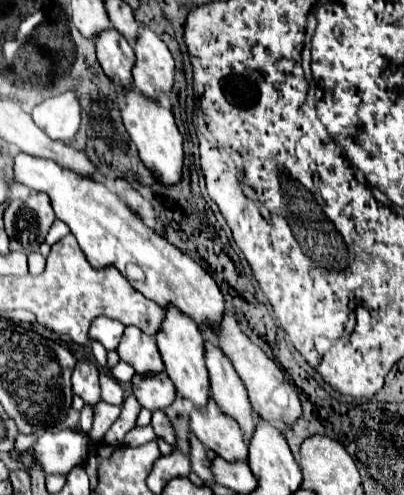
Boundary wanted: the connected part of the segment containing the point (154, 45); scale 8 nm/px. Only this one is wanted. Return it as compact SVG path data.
M140 25L134 53L136 65L132 77L136 89L152 99L162 91L170 91L174 81L174 59L164 41L150 27Z

